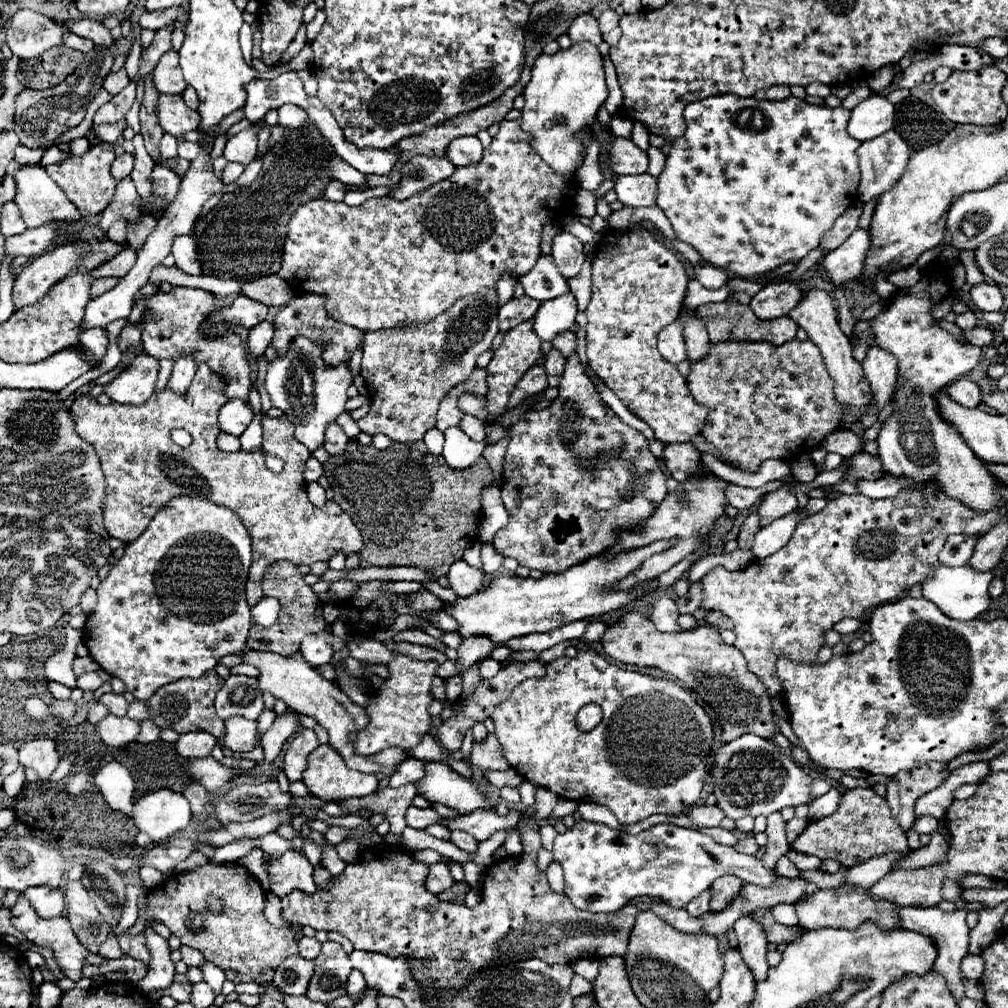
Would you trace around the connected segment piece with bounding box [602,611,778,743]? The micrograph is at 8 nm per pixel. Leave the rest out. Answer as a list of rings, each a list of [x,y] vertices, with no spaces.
[[[628,611],[620,617],[620,625],[610,625],[606,629],[602,647],[616,661],[638,667],[658,667],[684,681],[686,687],[696,691],[700,699],[704,699],[716,711],[718,719],[722,721],[724,743],[746,733],[772,739],[772,735],[778,731],[772,721],[772,705],[764,685],[754,673],[748,671],[744,655],[734,645],[726,645],[718,629],[712,625],[704,623],[698,629],[684,633],[660,633],[646,615]]]

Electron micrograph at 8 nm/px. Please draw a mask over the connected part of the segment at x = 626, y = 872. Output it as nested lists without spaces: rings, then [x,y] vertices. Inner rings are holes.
[[[580,819],[556,837],[552,853],[554,853],[554,861],[558,861],[564,869],[564,879],[566,879],[564,893],[568,895],[572,905],[576,905],[576,909],[584,909],[592,913],[618,913],[628,901],[642,895],[658,897],[664,903],[680,909],[680,907],[686,907],[700,893],[704,893],[722,875],[736,875],[744,883],[754,883],[754,885],[774,885],[778,881],[776,869],[764,867],[762,859],[758,859],[756,855],[740,853],[732,845],[720,845],[712,837],[696,829],[684,829],[670,823],[654,825],[652,829],[642,831],[638,835],[628,835],[628,833],[622,835],[622,831],[610,829],[604,823]]]

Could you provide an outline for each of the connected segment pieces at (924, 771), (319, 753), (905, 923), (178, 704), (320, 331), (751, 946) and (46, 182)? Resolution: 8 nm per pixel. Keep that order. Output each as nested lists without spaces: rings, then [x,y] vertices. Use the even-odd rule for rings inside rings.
[[[932,763],[908,773],[898,773],[886,785],[886,801],[892,809],[892,817],[896,817],[896,823],[904,829],[904,833],[912,829],[916,799],[938,787],[948,777],[944,767],[946,765],[942,763]]]
[[[318,745],[310,757],[308,757],[308,769],[304,771],[302,781],[306,783],[308,791],[324,801],[344,801],[350,797],[366,797],[370,793],[374,793],[378,789],[378,779],[370,773],[362,773],[362,771],[352,771],[346,767],[344,759],[340,757],[340,753],[336,753],[330,745]]]
[[[902,907],[900,909],[900,919],[902,919],[902,927],[916,931],[920,935],[926,935],[934,941],[936,949],[938,949],[938,957],[934,961],[934,969],[940,971],[948,983],[950,991],[964,991],[962,987],[962,977],[954,975],[954,969],[960,969],[960,961],[962,957],[968,953],[968,925],[966,925],[966,909],[958,909],[954,913],[946,913],[940,911],[938,907]]]
[[[214,669],[204,673],[204,677],[198,677],[198,679],[180,679],[180,681],[168,683],[168,685],[160,687],[146,701],[134,699],[128,707],[128,717],[134,721],[152,719],[162,729],[174,729],[178,733],[190,733],[190,731],[200,729],[200,731],[212,733],[214,737],[222,737],[224,721],[214,711],[214,697],[216,697],[220,685],[222,685],[222,679],[218,677],[218,673]]]
[[[302,293],[296,295],[276,317],[274,317],[274,339],[272,339],[272,347],[276,351],[276,355],[284,355],[290,347],[288,341],[292,341],[298,335],[308,337],[310,341],[316,341],[318,345],[324,345],[324,363],[326,365],[338,365],[338,363],[348,363],[354,355],[354,351],[362,345],[364,341],[364,333],[352,325],[344,325],[338,323],[334,319],[328,317],[326,309],[324,309],[324,301],[326,297],[322,295],[314,295],[314,293]]]
[[[752,913],[742,915],[736,925],[734,925],[736,937],[738,937],[738,945],[740,945],[740,953],[746,961],[746,965],[750,967],[750,971],[754,973],[756,981],[766,979],[766,971],[768,971],[768,963],[766,963],[766,933],[764,927],[760,927],[760,921],[754,919]]]
[[[38,165],[16,171],[16,197],[24,223],[28,227],[42,227],[52,221],[80,219],[78,209],[66,199],[62,189]]]

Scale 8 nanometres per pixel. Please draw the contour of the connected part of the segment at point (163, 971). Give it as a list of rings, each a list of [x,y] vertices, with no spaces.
[[[146,927],[144,931],[146,947],[150,951],[150,971],[148,975],[138,981],[138,989],[144,993],[150,993],[154,989],[164,989],[174,981],[174,963],[170,959],[170,947],[168,941],[154,931],[154,927]]]

